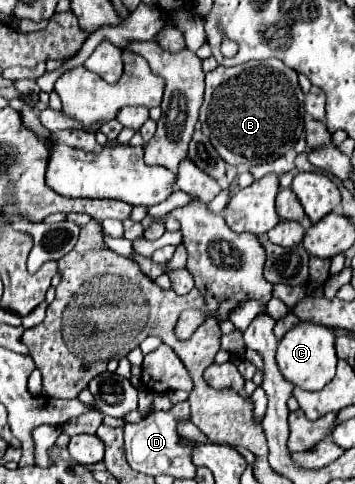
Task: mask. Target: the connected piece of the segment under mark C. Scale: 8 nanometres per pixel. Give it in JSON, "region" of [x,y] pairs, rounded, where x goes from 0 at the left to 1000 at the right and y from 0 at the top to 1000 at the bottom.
{"region":[[[842,665],[825,674],[780,715],[780,752],[792,773],[854,806],[904,806],[944,777],[944,690],[887,665]]]}

